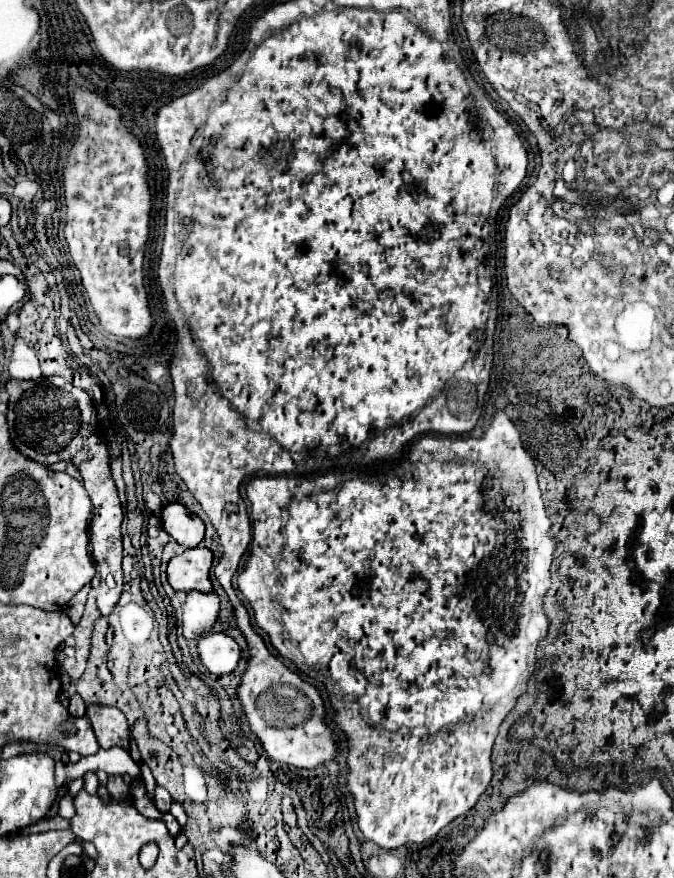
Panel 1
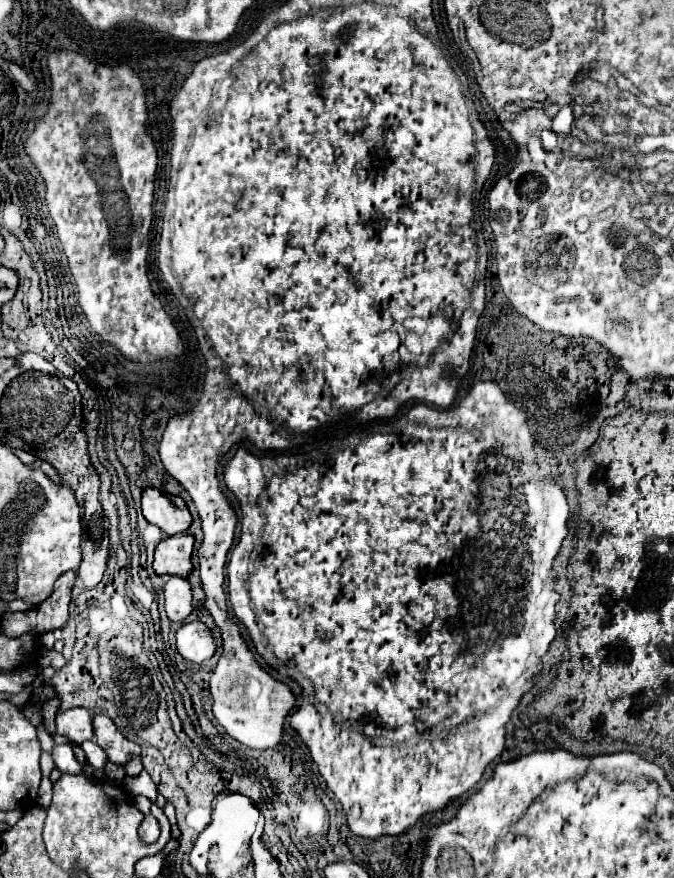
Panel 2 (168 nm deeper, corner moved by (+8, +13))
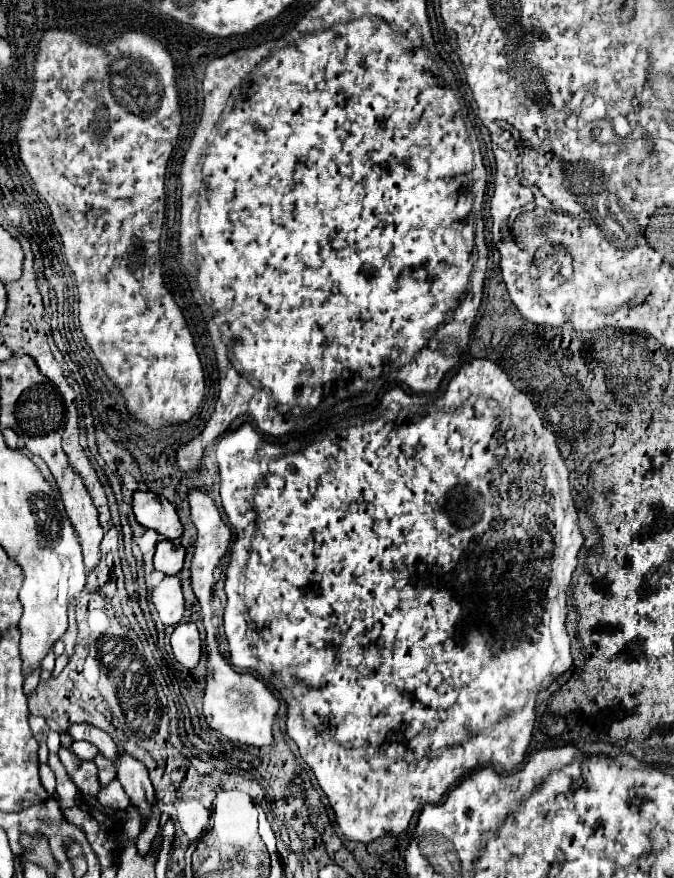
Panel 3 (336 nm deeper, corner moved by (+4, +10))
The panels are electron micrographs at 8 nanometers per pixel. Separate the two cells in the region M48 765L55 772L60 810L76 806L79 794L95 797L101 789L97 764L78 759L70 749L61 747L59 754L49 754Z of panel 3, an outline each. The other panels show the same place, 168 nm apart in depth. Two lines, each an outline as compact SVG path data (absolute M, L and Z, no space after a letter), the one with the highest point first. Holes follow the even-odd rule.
M61 747L58 756L61 758L65 769L69 772L71 779L77 785L80 794L97 798L102 786L99 781L97 764L94 761L78 759L66 747Z
M51 753L48 758L49 768L55 772L58 807L60 810L73 808L76 806L77 797L80 794L79 789L63 766L58 754Z

